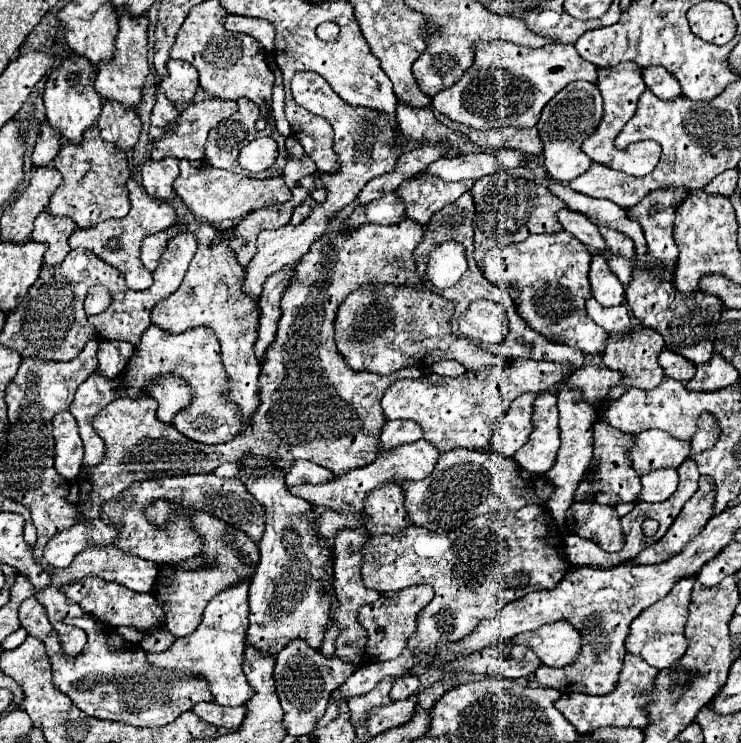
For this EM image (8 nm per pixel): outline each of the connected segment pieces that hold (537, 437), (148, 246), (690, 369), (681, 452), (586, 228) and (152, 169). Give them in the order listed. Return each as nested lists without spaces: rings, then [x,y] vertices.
[[[548,391],[534,403],[534,431],[528,443],[514,453],[514,461],[528,473],[546,473],[560,447],[557,397]]]
[[[164,229],[158,233],[152,233],[142,239],[142,263],[151,272],[158,266],[162,253],[166,249],[166,243],[174,237],[174,229]]]
[[[664,349],[660,353],[658,363],[664,369],[664,375],[666,377],[676,379],[680,383],[688,383],[694,377],[694,371],[696,371],[696,367],[688,359],[684,359],[682,355],[676,355],[676,353],[668,351],[668,349]]]
[[[648,429],[634,435],[634,445],[628,451],[634,471],[642,477],[648,471],[662,467],[678,467],[690,453],[690,443],[674,439],[660,429]]]
[[[560,209],[558,211],[558,221],[562,223],[564,231],[572,233],[578,241],[594,247],[594,249],[600,249],[602,253],[606,251],[606,243],[602,239],[602,235],[598,233],[598,227],[594,227],[594,223],[590,223],[586,219],[586,215],[578,213],[578,211],[568,211],[568,209]]]
[[[148,159],[142,165],[142,187],[150,197],[158,201],[174,201],[176,193],[172,189],[172,183],[178,177],[178,173],[180,171],[176,159],[162,159],[162,161]]]

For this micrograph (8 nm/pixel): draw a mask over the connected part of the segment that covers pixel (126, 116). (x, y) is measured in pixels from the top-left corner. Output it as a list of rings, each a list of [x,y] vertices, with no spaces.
[[[104,103],[104,109],[98,117],[98,127],[104,141],[110,141],[124,151],[136,145],[142,129],[136,111],[126,109],[120,103]]]

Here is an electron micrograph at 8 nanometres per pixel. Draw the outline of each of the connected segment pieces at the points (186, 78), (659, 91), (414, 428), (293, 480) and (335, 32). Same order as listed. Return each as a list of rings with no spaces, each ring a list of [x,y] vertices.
[[[170,59],[166,63],[168,77],[162,79],[158,89],[172,101],[172,103],[190,103],[198,91],[198,71],[190,63]]]
[[[650,67],[650,69],[642,69],[644,73],[644,83],[648,85],[648,89],[664,99],[664,101],[670,101],[674,97],[680,97],[682,95],[682,89],[680,89],[680,83],[674,75],[670,75],[664,67]]]
[[[386,421],[378,439],[378,453],[390,451],[398,445],[404,445],[406,441],[420,441],[422,439],[422,429],[414,421]]]
[[[294,461],[294,465],[286,473],[288,487],[300,485],[300,483],[324,483],[326,479],[332,479],[332,473],[308,461]]]
[[[322,23],[318,29],[316,29],[316,35],[322,39],[322,41],[336,41],[338,35],[340,35],[340,27],[336,23]]]

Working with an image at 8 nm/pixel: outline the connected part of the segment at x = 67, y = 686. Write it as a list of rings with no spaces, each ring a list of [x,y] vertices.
[[[26,599],[20,605],[20,623],[28,635],[40,639],[46,645],[54,687],[70,697],[70,701],[86,715],[106,721],[122,721],[138,727],[162,727],[174,721],[184,711],[190,711],[198,701],[212,701],[214,697],[206,689],[204,679],[178,679],[178,675],[166,675],[146,663],[144,651],[136,643],[126,643],[118,631],[110,625],[102,625],[92,617],[64,619],[66,625],[74,625],[86,631],[88,643],[76,659],[66,659],[58,649],[58,635],[54,633],[44,607],[34,599]]]

